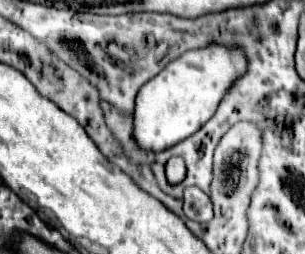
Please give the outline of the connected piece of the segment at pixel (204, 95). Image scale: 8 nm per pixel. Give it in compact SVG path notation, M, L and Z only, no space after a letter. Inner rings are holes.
M220 43L192 49L170 61L156 77L152 77L136 97L134 135L140 147L162 151L196 133L218 109L224 95L230 91L248 67L246 53L240 47Z

